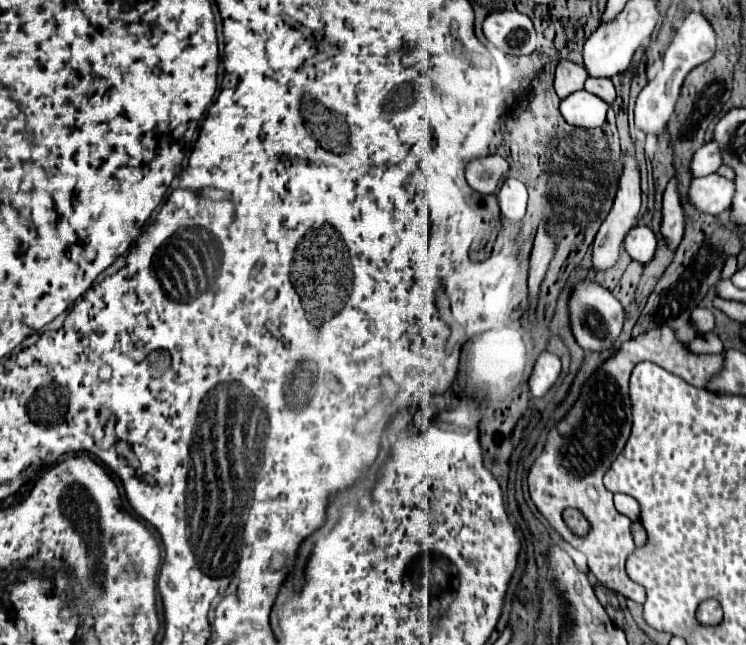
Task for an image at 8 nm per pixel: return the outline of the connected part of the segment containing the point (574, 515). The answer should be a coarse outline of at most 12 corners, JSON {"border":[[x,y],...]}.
{"border":[[565,510],[569,530],[584,536],[589,522],[579,510]]}

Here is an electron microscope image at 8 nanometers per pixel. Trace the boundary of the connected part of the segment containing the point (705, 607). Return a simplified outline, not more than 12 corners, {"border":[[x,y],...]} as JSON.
{"border":[[703,600],[697,608],[701,624],[719,624],[723,610],[717,600]]}

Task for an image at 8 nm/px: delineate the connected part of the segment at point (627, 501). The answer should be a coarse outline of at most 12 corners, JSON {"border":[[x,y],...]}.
{"border":[[615,494],[615,508],[631,520],[639,516],[639,502]]}

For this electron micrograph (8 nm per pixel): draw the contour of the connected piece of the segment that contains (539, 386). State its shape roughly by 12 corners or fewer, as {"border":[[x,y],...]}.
{"border":[[541,352],[531,378],[531,396],[543,396],[561,372],[561,360]]}

